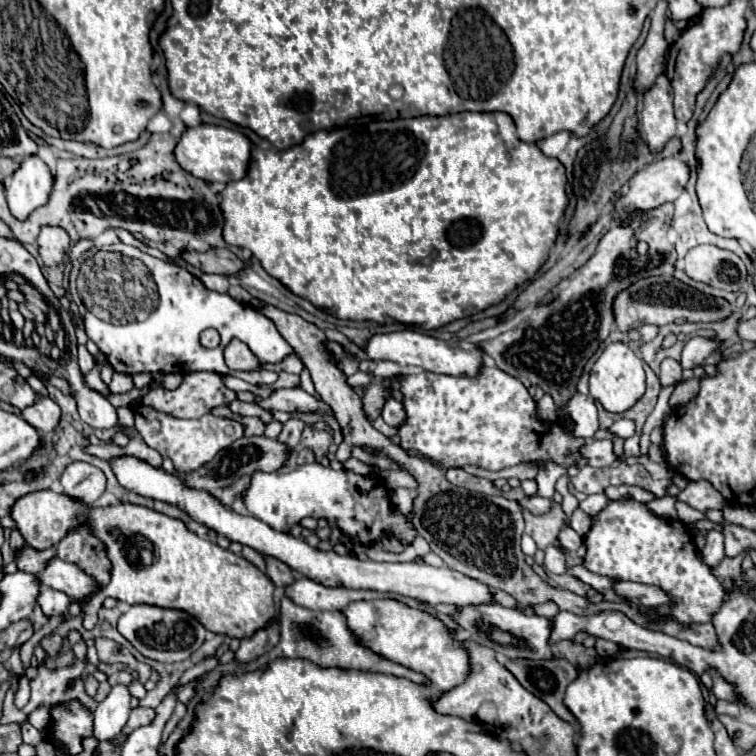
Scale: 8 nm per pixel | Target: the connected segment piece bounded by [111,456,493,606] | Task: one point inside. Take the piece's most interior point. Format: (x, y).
(434, 585)

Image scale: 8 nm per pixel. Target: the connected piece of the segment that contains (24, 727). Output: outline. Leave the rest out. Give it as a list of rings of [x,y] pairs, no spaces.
[[[28,719],[24,720],[20,724],[23,743],[36,746],[42,741],[40,731],[30,725]]]

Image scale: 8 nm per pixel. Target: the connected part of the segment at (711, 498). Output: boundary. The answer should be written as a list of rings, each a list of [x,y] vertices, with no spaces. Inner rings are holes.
[[[689,482],[687,488],[681,490],[679,500],[687,502],[691,508],[695,508],[699,512],[721,510],[725,506],[725,498],[721,498],[721,494],[717,490],[713,490],[713,486],[709,486],[709,482]]]

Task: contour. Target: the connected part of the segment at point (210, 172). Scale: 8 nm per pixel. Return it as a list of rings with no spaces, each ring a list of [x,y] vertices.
[[[201,124],[195,128],[189,128],[181,142],[177,144],[175,150],[177,162],[181,164],[181,168],[185,168],[187,172],[191,172],[195,178],[207,180],[211,183],[211,190],[221,193],[226,184],[218,182],[231,182],[231,180],[241,180],[247,176],[249,170],[249,160],[251,160],[251,140],[233,128],[225,128],[225,126],[213,126],[213,124]]]

